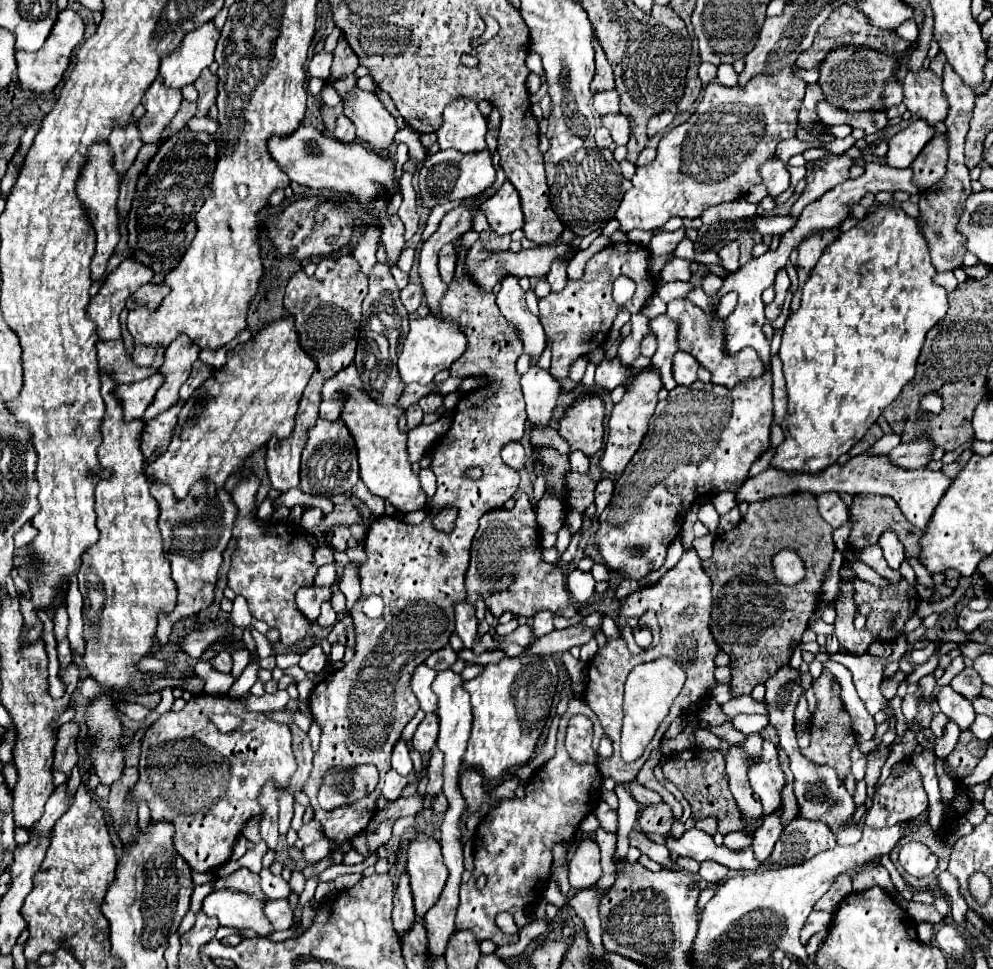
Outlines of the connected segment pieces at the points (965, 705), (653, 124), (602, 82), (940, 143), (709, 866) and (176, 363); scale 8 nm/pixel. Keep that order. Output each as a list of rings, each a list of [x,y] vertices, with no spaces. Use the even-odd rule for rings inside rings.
[[[944,686],[938,694],[938,706],[940,710],[952,720],[958,724],[960,730],[968,730],[976,718],[976,712],[972,708],[972,702],[966,700],[964,696],[952,692],[948,686]]]
[[[668,110],[656,114],[654,118],[650,118],[650,122],[648,122],[648,136],[654,136],[654,134],[662,132],[672,122],[672,118],[674,118],[674,114],[668,112]]]
[[[594,40],[594,52],[596,52],[596,74],[594,74],[594,80],[592,80],[592,92],[614,88],[612,68],[610,68],[610,64],[608,64],[608,60],[604,56],[604,50],[598,44],[598,40]]]
[[[936,134],[928,146],[924,146],[924,150],[920,152],[920,156],[912,162],[912,182],[922,188],[928,190],[930,186],[934,186],[946,170],[946,160],[948,160],[948,140],[944,134]]]
[[[702,862],[702,866],[700,866],[700,876],[708,882],[722,882],[728,878],[728,874],[730,874],[730,870],[716,862]]]
[[[180,334],[168,348],[164,354],[164,364],[160,368],[160,372],[164,374],[164,384],[158,390],[152,406],[146,410],[144,414],[144,424],[148,424],[148,420],[152,420],[152,416],[164,412],[166,408],[170,408],[172,404],[176,404],[178,400],[178,392],[182,388],[182,384],[188,380],[190,376],[190,368],[192,362],[196,362],[200,354],[198,344],[194,344],[188,336]]]

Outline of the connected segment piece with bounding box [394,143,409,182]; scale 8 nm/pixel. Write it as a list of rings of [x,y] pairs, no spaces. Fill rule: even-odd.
[[[400,143],[399,150],[394,157],[395,170],[397,172],[398,182],[400,180],[400,176],[402,175],[402,166],[408,160],[409,160],[408,147],[406,146],[406,144]]]

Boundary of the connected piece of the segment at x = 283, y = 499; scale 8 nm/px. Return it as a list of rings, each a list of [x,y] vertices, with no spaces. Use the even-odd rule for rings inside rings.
[[[293,488],[283,493],[277,499],[274,499],[273,502],[276,507],[280,505],[285,505],[289,508],[292,508],[294,505],[297,504],[301,506],[314,506],[314,504],[312,504],[312,502],[314,502],[314,498],[316,498],[316,496],[304,494],[300,489]]]

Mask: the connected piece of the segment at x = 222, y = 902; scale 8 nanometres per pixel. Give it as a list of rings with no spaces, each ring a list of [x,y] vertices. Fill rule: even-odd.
[[[216,890],[204,898],[202,910],[208,916],[216,916],[220,926],[250,928],[258,936],[270,936],[274,932],[264,916],[264,900],[246,896],[234,890]]]

